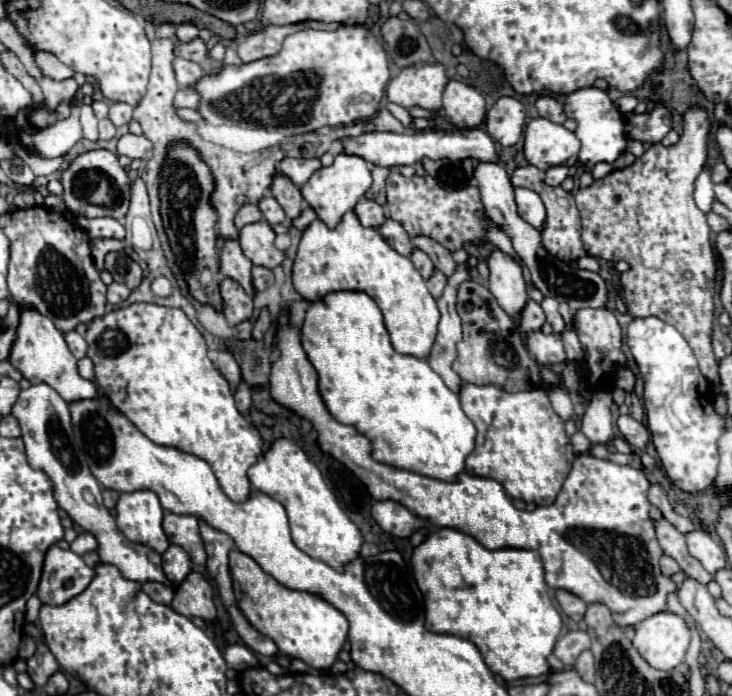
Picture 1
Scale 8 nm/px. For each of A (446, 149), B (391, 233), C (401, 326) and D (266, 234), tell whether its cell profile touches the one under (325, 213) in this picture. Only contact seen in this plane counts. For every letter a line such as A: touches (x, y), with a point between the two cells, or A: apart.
A: touches (358, 156)
B: apart
C: touches (338, 221)
D: apart

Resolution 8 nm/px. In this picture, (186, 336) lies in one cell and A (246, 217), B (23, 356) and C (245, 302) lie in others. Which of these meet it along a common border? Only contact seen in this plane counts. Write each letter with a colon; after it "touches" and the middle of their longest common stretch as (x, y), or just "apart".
A: apart
B: touches (99, 388)
C: apart

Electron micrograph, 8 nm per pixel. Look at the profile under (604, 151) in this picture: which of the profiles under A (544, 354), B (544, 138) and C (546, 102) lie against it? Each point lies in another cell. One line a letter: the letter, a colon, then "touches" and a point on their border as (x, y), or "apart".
A: apart
B: touches (580, 145)
C: touches (564, 111)

